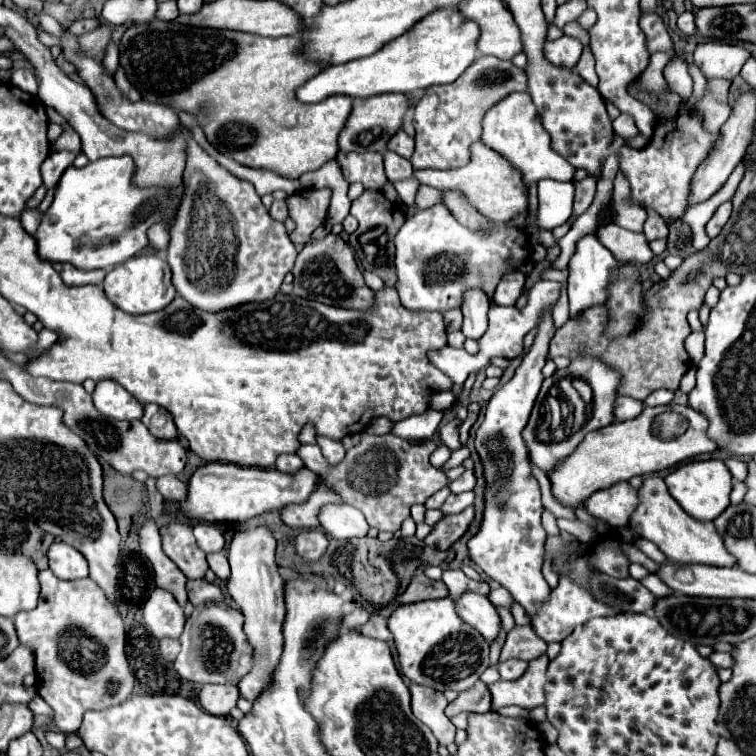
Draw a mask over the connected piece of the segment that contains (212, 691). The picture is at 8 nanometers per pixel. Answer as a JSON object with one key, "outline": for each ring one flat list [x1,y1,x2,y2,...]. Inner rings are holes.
{"outline":[[204,685,198,693,200,705,212,715,228,715,238,701,240,693,236,685]]}

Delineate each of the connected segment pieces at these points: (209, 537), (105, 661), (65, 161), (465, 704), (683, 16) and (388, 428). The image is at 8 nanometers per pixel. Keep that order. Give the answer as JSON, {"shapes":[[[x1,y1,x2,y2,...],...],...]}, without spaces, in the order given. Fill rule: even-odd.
{"shapes":[[[194,523,194,537,200,545,200,549,204,549,204,553,214,553,214,551,222,551,224,549,224,535,220,533,220,529,212,523]],[[44,569,40,575,40,601,32,611,18,613,14,617,16,633,20,645,28,647,36,659,36,675,38,675,38,695,54,709,54,723,62,733,76,733,82,715,90,709,100,711,126,701,134,687,134,675,130,671,126,659,126,631,120,613,114,605,108,605,104,593,92,579,74,579,62,581,50,569],[86,637,94,643,92,649,86,649]],[[58,151,56,155,50,155,44,163,42,163,42,179,44,179,44,185,50,189,54,187,62,173,72,165,72,161,76,159,80,151]],[[478,681,472,689,468,691,462,691,452,703,448,703,446,707,446,715,448,717,454,717,458,713,464,713,464,711,472,711,472,713,488,713,492,707,492,697,488,693,488,687]],[[684,11,678,15,678,29,684,33,684,35,696,35,696,25,694,25,694,15,690,11]],[[380,417,380,419,376,419,376,421,372,421,368,427,370,429,366,429,366,431,370,431,370,433,374,433,374,435,388,435,388,433,392,433,392,421,388,421,386,417]]]}

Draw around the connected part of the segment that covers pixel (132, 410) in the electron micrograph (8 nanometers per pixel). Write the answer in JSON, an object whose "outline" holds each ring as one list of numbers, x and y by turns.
{"outline":[[102,379,92,393,96,409,114,419,142,419,144,405,132,397,118,381]]}

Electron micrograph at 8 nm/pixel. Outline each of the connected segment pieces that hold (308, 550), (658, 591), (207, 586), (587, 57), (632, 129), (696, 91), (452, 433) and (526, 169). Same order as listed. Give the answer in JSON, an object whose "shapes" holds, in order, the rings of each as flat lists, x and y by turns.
{"shapes":[[[318,529,302,531,296,537,296,553,306,561,318,561,326,553,326,547,328,547,328,539]],[[650,574,644,578,641,583,652,593,656,598,663,598,673,594,674,592,655,574]],[[206,579,188,581,186,589,188,589,190,603,192,603,194,607,204,605,204,603,208,603,208,601,214,601,214,603,224,603,224,591,222,591,218,585,208,583]],[[584,49,578,65,576,65,576,71,582,75,584,81,588,81,592,87,598,85,598,77,596,77,596,71,594,71,594,61,592,61,592,53,590,49]],[[622,113,618,119,612,121,612,125,614,125,614,131,616,131,620,137,624,137,624,139,638,135,638,129,636,129,634,119,632,119,630,115,624,115,624,113]],[[689,64,688,70,693,79,693,94,686,101,686,105,692,109,705,95,707,80,695,64]],[[453,418,447,424,442,426,440,429,440,435,442,435,442,443,448,447,448,449,458,449,460,447,459,440,459,427,462,424,462,421,458,418]],[[512,93,504,101,496,103,486,117,484,117,484,133,482,133,482,143,490,145,498,153,502,153,510,163,514,163,522,175,524,183,530,185,540,179,558,179,558,181,572,181,574,167,552,149,552,137,544,129,540,115,532,103,530,93]]]}

